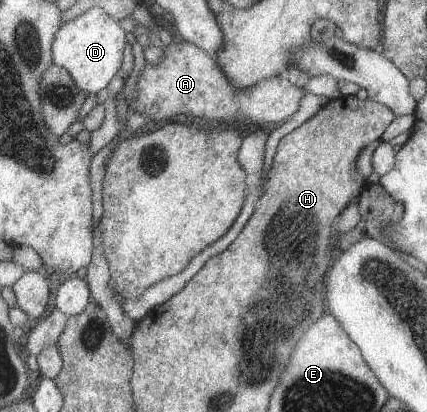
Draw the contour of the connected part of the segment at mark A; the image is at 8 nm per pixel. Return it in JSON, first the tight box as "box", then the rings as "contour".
{"box":[133,41,307,127],"contour":[[[189,41],[171,42],[165,49],[164,58],[158,64],[149,64],[146,62],[143,68],[143,74],[139,78],[137,84],[137,92],[135,92],[135,102],[133,102],[133,112],[145,116],[153,122],[161,122],[161,120],[172,120],[173,122],[186,122],[188,118],[193,120],[205,120],[205,122],[219,122],[221,124],[241,124],[241,127],[258,126],[258,127],[276,127],[280,123],[289,120],[303,102],[303,96],[307,94],[304,87],[298,88],[291,78],[279,78],[274,76],[269,80],[261,80],[251,88],[243,88],[239,90],[227,76],[225,71],[219,66],[215,55],[199,48],[196,44]]]}

